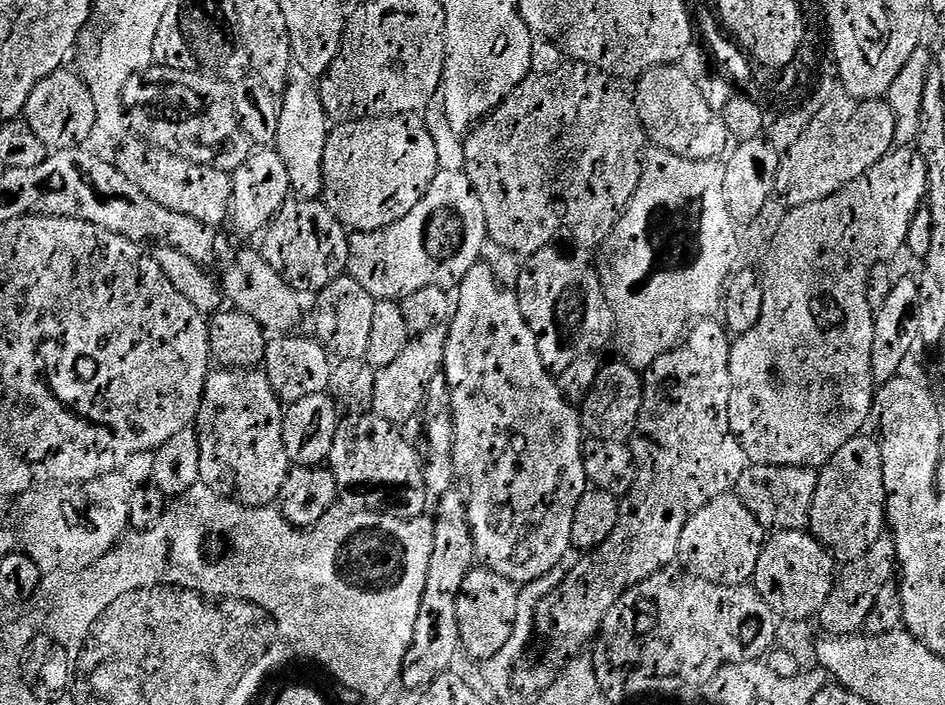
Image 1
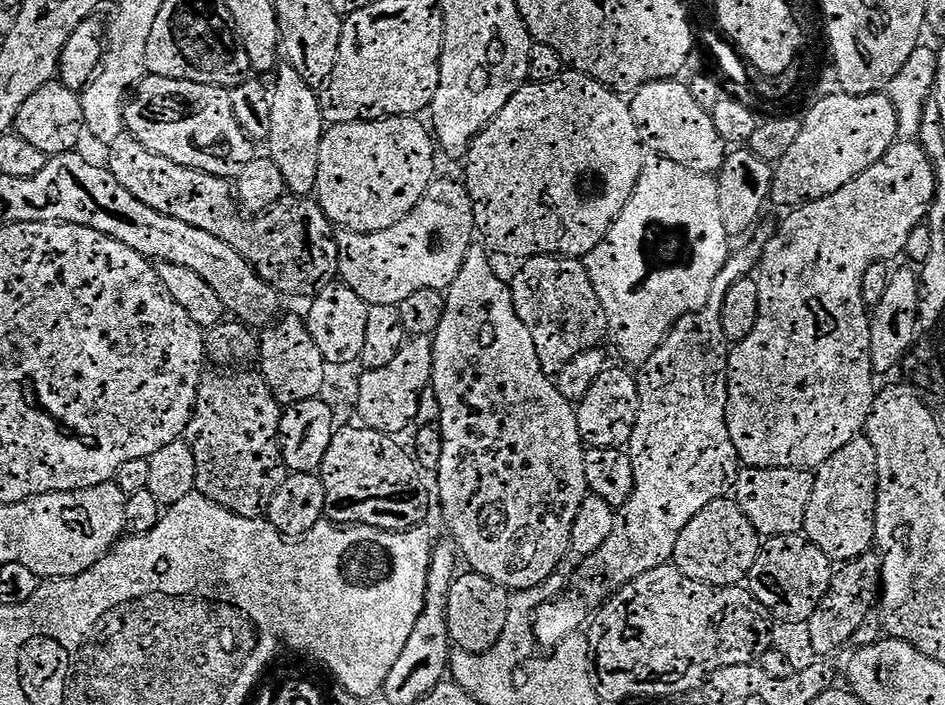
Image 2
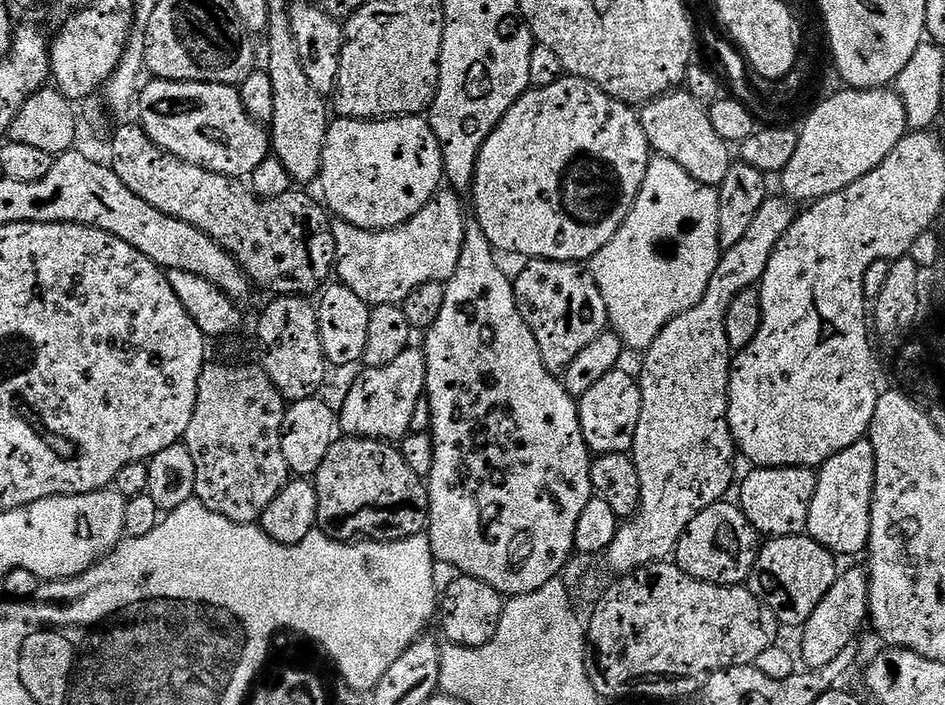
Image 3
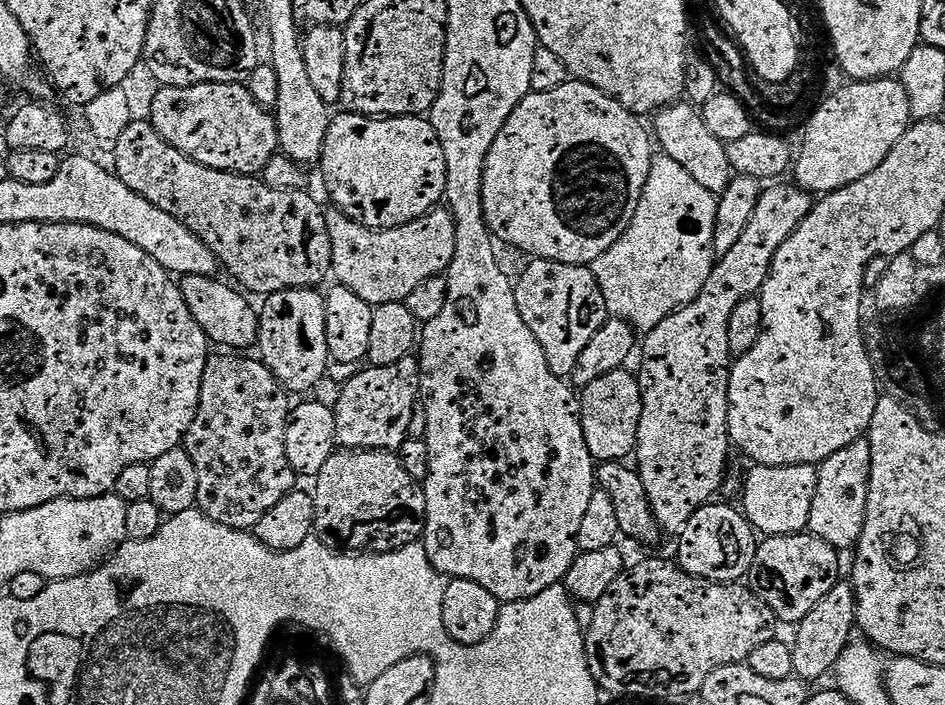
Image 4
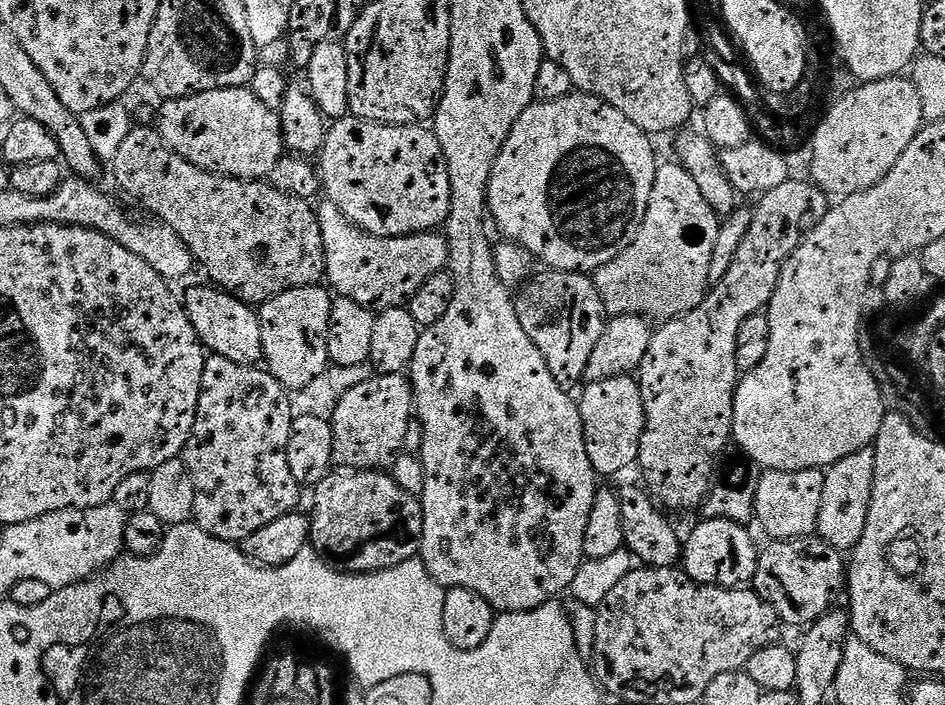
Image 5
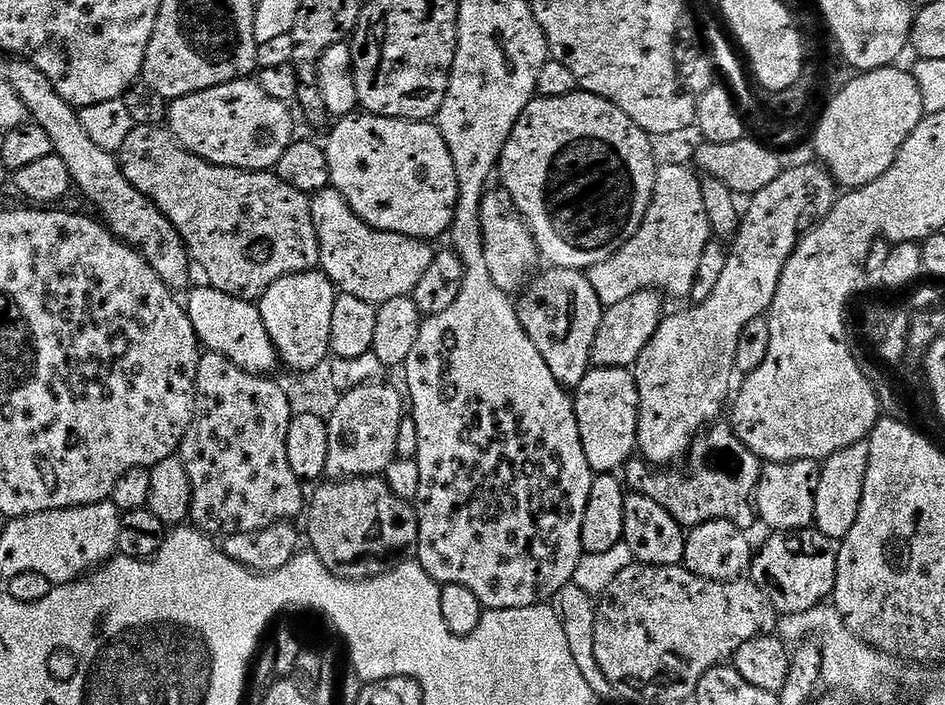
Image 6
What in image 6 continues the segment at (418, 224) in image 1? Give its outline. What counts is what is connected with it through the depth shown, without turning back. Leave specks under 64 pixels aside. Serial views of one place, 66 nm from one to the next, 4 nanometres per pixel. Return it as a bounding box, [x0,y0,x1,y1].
[311,186,434,306]

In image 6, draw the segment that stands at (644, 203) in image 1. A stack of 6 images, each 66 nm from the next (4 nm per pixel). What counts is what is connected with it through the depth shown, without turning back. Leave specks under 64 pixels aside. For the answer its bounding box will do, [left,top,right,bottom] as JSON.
[586,163,714,309]

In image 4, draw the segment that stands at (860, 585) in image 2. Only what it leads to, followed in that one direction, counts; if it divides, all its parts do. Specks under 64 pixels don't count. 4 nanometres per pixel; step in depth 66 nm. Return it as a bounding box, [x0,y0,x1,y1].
[792,580,856,682]

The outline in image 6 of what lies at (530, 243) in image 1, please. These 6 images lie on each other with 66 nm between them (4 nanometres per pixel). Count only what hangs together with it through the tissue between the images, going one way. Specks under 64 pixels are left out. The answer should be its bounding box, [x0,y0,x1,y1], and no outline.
[498,90,658,270]

